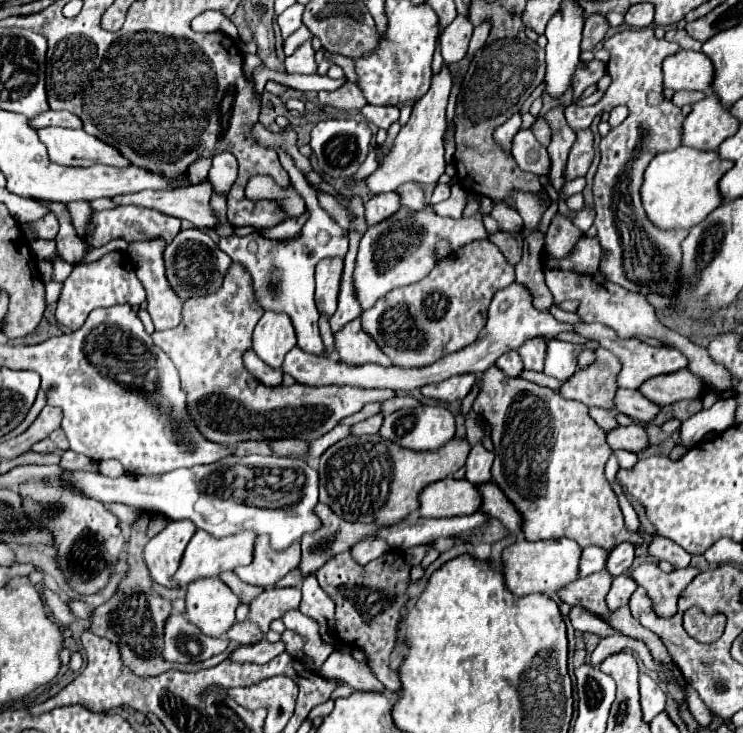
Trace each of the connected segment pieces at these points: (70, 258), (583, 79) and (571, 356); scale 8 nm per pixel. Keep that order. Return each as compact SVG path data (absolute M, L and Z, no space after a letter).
M47 205L49 211L53 211L59 219L59 235L55 237L55 245L57 245L57 255L67 261L69 265L75 265L83 259L83 255L89 251L87 243L81 241L77 235L75 235L75 229L71 225L71 219L69 219L69 213L67 213L67 205Z
M593 59L593 61L581 61L579 69L577 69L575 77L573 77L573 103L577 103L579 97L581 97L581 93L589 85L597 83L603 75L605 75L605 63L597 61L597 59Z
M549 339L549 353L547 353L547 365L545 365L545 375L555 377L557 381L565 383L577 370L577 355L581 349L597 349L599 343L589 340L589 343L574 344L563 343L557 339Z

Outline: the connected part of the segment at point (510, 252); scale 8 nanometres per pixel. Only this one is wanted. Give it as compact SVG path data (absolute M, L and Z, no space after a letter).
M499 231L499 233L491 235L489 239L499 247L499 251L505 255L507 263L515 265L515 263L521 261L521 245L523 245L523 235L521 233Z

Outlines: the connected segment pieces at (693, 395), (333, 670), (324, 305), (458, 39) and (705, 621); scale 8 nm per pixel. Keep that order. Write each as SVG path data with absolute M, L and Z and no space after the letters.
M689 369L679 373L669 373L667 377L653 377L639 389L651 401L659 401L659 405L669 405L681 399L699 399L703 395L703 379L693 375Z
M333 651L327 661L323 663L323 673L327 677L337 677L349 687L357 691L383 691L385 687L379 683L379 679L369 671L365 663L357 663L351 659L351 655Z
M329 257L319 261L315 279L317 279L317 309L319 313L331 317L337 309L337 295L339 295L339 283L343 273L343 259L341 257Z
M457 15L455 21L443 29L443 33L441 33L441 55L443 55L445 65L459 63L465 57L471 33L473 33L473 25L463 15Z
M692 607L684 613L683 627L697 641L711 643L721 637L725 629L725 617L720 613L708 617L699 608Z

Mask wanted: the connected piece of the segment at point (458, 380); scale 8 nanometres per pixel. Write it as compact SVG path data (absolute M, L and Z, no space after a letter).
M461 373L461 375L449 377L447 381L423 385L423 387L421 387L421 393L423 393L427 399L451 403L451 401L465 399L467 393L471 391L473 383L475 383L475 375L473 375L473 373Z

